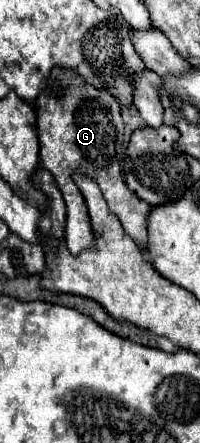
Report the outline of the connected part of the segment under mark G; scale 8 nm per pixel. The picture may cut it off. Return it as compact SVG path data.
M52 69L52 85L56 85L56 89L60 87L60 99L56 99L56 95L52 95L52 93L40 93L40 97L36 97L36 105L34 105L36 131L38 131L38 139L40 139L40 161L54 175L62 195L64 195L64 201L66 201L66 245L68 245L70 253L78 255L82 249L90 249L94 245L94 233L90 227L84 197L80 195L80 189L76 187L76 183L72 181L72 173L76 169L90 175L100 185L102 195L104 195L110 211L114 215L118 215L124 231L142 249L146 249L146 219L148 219L150 205L140 201L126 187L122 173L120 173L120 155L124 153L124 123L122 123L118 101L112 97L112 93L108 93L108 89L96 89L94 85L88 85L82 77L76 77L76 73L72 73L72 69Z

